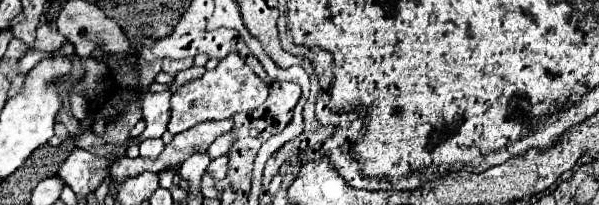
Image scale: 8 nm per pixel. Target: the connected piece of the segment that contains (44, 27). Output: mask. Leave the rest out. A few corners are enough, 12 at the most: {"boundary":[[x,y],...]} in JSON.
{"boundary":[[39,24],[35,44],[29,50],[53,52],[65,36],[51,30],[49,24]]}

